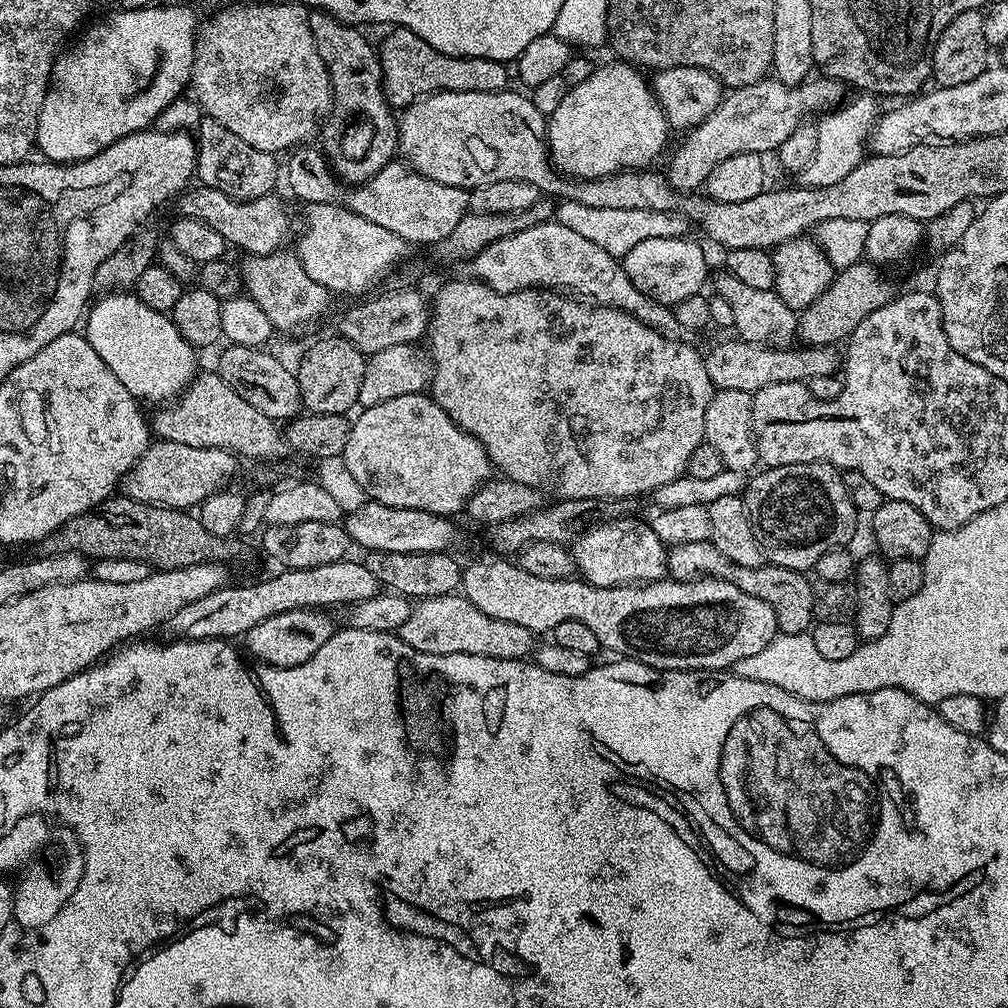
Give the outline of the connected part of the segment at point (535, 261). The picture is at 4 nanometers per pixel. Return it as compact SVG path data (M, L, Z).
M552 218L545 220L542 224L518 230L518 234L510 234L498 242L490 242L490 246L486 246L486 250L482 250L467 261L466 268L472 271L469 273L480 283L490 286L490 290L499 292L521 292L527 288L563 290L577 298L590 298L591 303L605 304L607 308L622 310L666 337L676 338L682 332L671 307L667 304L660 304L646 294L642 294L642 290L638 290L638 286L634 286L634 282L630 282L623 263L617 257L606 254L606 250L594 246L594 242L588 241L587 238L581 238L577 232L557 224Z

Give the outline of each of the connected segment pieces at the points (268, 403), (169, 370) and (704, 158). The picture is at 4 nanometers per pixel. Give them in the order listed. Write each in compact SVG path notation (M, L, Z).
M228 344L220 350L220 357L214 364L215 371L220 373L222 382L226 382L226 386L235 390L245 402L250 402L258 414L266 414L266 418L277 422L287 422L301 415L300 391L291 367L287 368L278 357L271 356L264 348Z
M117 290L99 298L97 304L95 301L87 309L82 324L83 335L88 337L90 346L94 346L98 358L102 358L102 362L114 370L118 382L145 405L164 406L175 401L198 375L197 349L182 338L171 315L150 310L150 306L131 291Z
M765 78L754 82L750 86L731 89L720 101L720 105L715 108L701 124L687 133L684 142L677 148L672 156L672 161L666 167L666 175L670 186L675 192L681 194L696 194L701 191L704 183L713 179L712 171L718 162L726 162L734 154L750 154L759 152L769 154L775 148L784 148L786 138L794 134L794 130L799 124L805 123L806 118L815 117L817 114L827 114L834 108L839 108L845 103L845 85L839 80L829 80L827 78L809 78L803 84L797 84L795 88L788 88L783 82L775 78Z

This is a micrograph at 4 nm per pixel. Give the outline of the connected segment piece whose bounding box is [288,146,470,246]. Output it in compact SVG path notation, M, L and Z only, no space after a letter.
M312 146L297 147L288 160L288 188L307 205L342 201L343 207L366 218L366 222L375 222L377 226L398 234L398 238L410 246L436 244L446 238L450 230L454 230L454 226L458 226L458 222L462 222L462 218L470 212L465 189L434 182L403 162L382 166L382 170L378 170L378 174L366 182L349 187L344 196L345 189L338 183L338 177L330 167L329 157L325 153L323 156L316 148L308 147Z

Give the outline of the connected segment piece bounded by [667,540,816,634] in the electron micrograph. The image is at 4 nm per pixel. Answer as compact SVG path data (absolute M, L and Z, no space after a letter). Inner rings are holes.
M711 540L702 542L682 542L671 545L667 549L667 575L674 580L698 580L712 576L715 580L725 580L738 590L746 590L746 594L754 594L754 598L762 598L770 610L774 610L777 629L783 634L805 634L813 627L814 594L812 580L803 572L795 572L777 564L763 563L758 566L738 566L717 550Z

